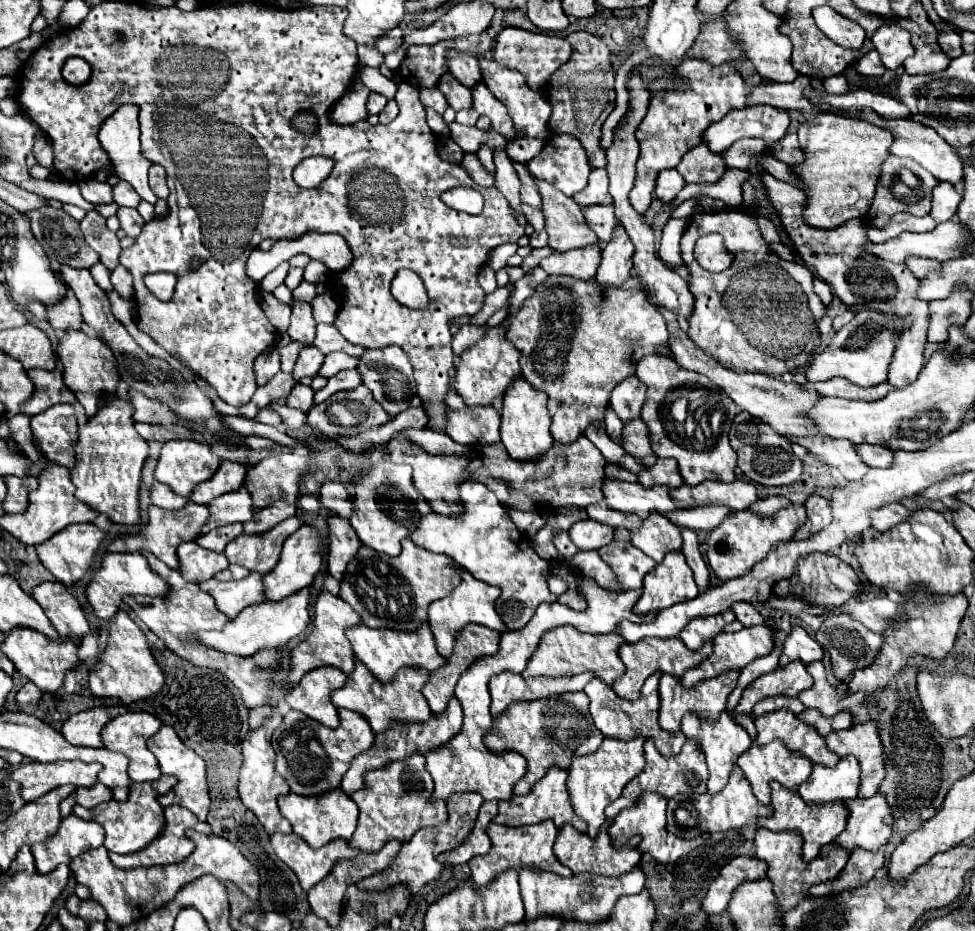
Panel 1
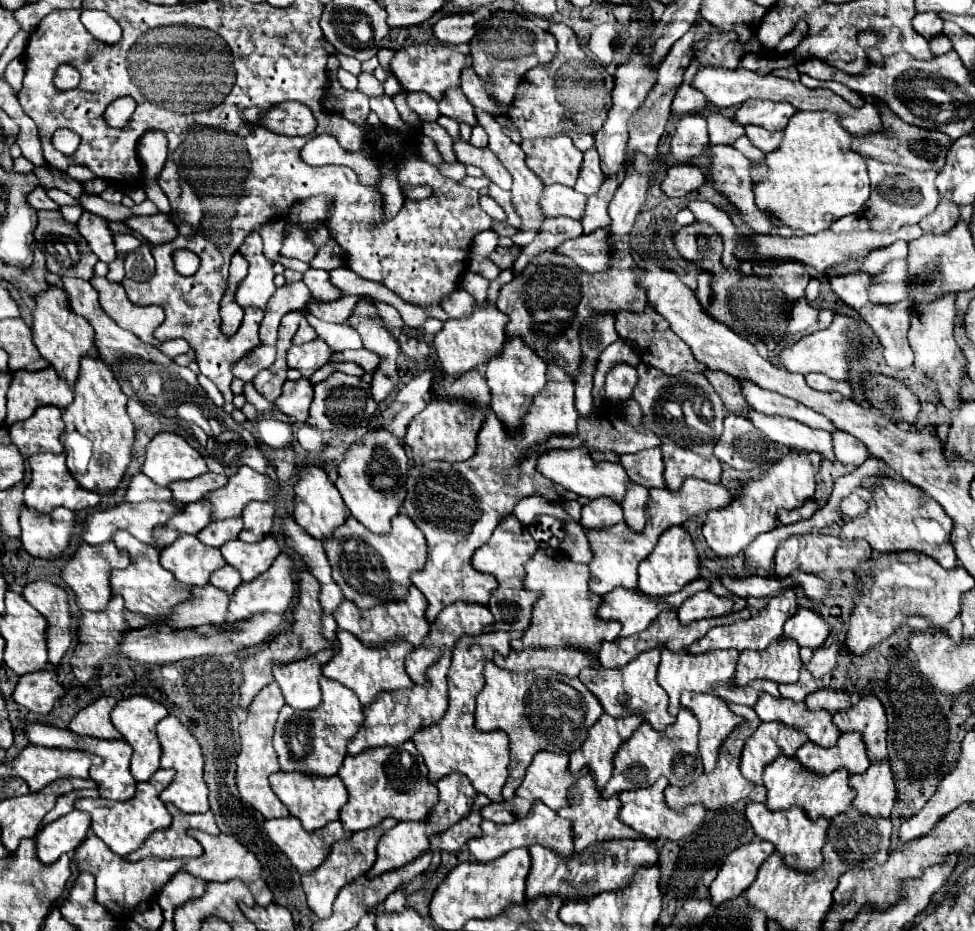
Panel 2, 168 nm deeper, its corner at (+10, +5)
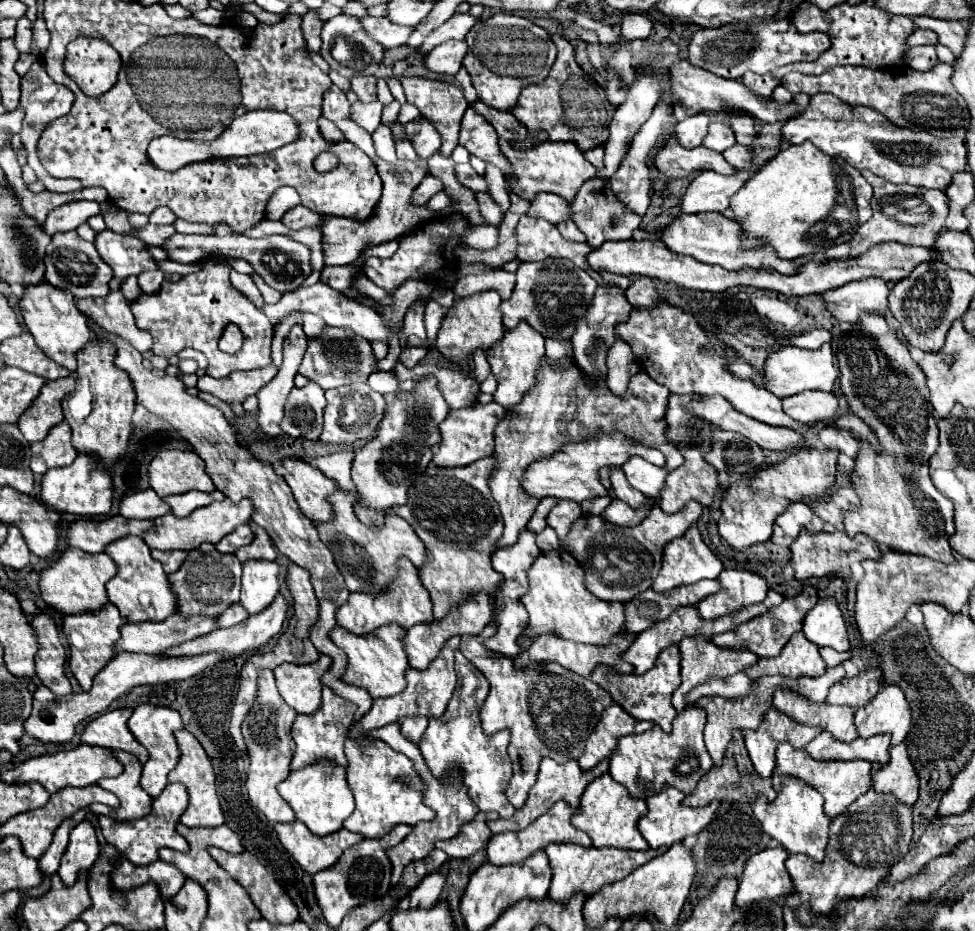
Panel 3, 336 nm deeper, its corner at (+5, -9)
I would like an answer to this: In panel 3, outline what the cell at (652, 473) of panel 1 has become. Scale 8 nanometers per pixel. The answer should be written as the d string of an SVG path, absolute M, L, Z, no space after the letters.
M632 456L622 466L622 470L624 470L628 482L636 490L640 490L646 498L658 498L666 484L666 476L668 476L666 468L658 468L640 456Z

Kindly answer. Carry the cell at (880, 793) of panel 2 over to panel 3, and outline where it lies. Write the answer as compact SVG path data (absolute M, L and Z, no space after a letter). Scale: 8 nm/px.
M900 744L890 748L890 760L884 768L874 766L872 786L874 792L890 794L902 804L912 806L918 798L918 776L908 758L906 750L900 750Z

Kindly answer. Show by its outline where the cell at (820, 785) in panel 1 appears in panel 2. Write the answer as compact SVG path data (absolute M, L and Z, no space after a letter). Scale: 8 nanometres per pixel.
M859 732L841 734L839 742L831 748L823 748L823 746L807 740L797 750L795 758L803 766L807 766L809 770L819 772L819 774L835 772L839 766L847 766L849 774L855 774L855 772L867 770L867 766L871 766L869 758L867 758L867 748L865 748L863 736Z

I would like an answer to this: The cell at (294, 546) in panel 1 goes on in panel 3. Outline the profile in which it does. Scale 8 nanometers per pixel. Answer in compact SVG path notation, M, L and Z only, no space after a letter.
M278 594L276 600L264 612L258 612L258 616L248 616L244 622L236 624L236 628L220 628L220 630L214 630L206 636L188 640L184 644L178 644L176 648L166 650L164 656L192 656L192 654L206 654L206 652L224 652L224 654L230 654L230 656L240 656L244 652L252 652L252 650L264 646L270 638L274 638L282 632L282 624L284 624L284 618L286 618L286 608L288 608L288 600L282 594Z

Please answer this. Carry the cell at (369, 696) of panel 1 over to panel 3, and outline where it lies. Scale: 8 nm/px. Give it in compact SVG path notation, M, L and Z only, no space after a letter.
M392 624L392 626L386 626L386 628L376 630L370 636L354 636L354 634L346 632L344 628L336 626L330 632L330 638L348 656L348 666L346 666L346 672L344 672L342 680L346 684L364 688L374 700L376 698L396 696L396 694L404 692L404 688L406 688L404 672L408 670L408 660L404 656L404 644L402 644L404 632L406 632L404 628Z

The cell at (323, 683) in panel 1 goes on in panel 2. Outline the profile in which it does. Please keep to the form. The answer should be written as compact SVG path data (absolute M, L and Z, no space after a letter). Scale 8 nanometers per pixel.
M321 650L287 666L273 666L273 676L291 708L313 710L321 702L321 668L333 658L333 650Z

